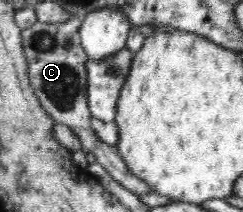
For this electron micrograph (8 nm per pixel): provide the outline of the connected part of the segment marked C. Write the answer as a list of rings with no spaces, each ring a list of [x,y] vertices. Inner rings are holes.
[[[72,16],[64,23],[48,24],[37,21],[32,27],[22,30],[22,47],[28,60],[30,85],[46,113],[52,116],[54,123],[67,125],[78,137],[81,142],[81,150],[85,155],[88,152],[94,153],[96,162],[100,163],[113,179],[126,189],[138,196],[150,193],[150,186],[128,170],[128,164],[122,161],[118,148],[102,142],[92,129],[93,115],[87,98],[86,61],[89,58],[81,46],[79,36],[81,25],[82,19]]]

